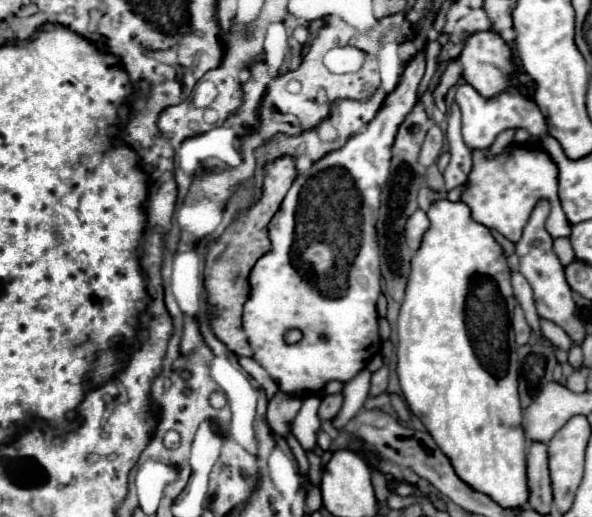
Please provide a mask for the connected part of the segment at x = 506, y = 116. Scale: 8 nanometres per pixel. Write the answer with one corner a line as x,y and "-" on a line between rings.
464,82
464,84
456,86
456,102
462,110
462,138
468,148
480,148
480,150
488,148
494,142
494,138
506,128
524,128
532,136
548,132
546,120
544,120
542,112
538,110
536,102
524,98
516,86
510,86
502,92
498,92
494,98
482,98
482,94
478,94
478,90
474,90
474,86

